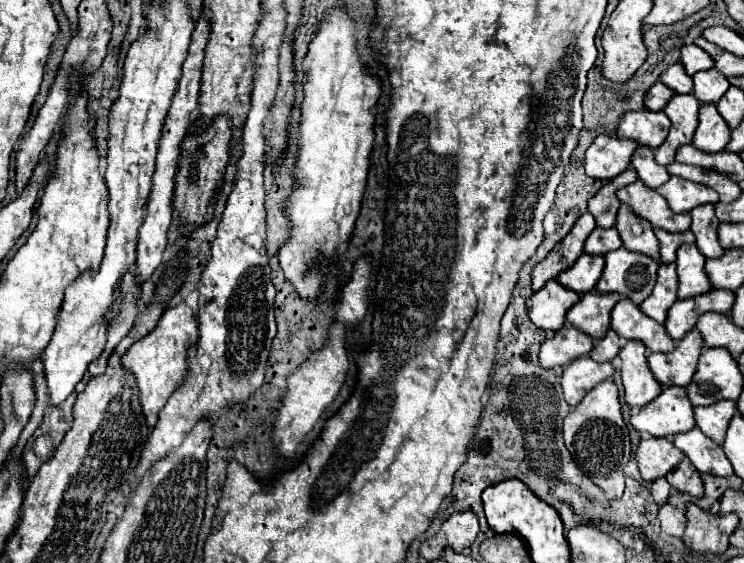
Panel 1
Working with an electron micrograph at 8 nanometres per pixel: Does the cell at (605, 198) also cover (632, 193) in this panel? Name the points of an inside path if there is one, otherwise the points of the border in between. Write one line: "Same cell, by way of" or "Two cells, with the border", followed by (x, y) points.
Two cells, with the border (622, 203), (617, 198), (617, 190), (620, 190), (623, 186), (627, 186), (627, 184), (632, 184), (633, 182), (636, 182), (638, 179)

